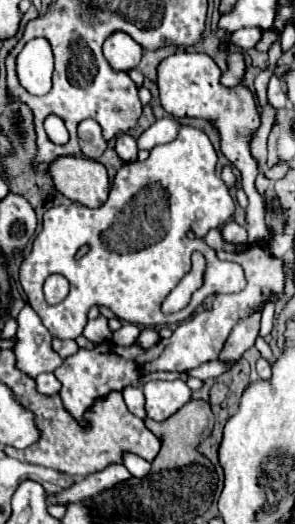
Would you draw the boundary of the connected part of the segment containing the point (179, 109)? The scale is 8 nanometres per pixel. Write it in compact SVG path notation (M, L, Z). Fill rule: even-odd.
M173 53L165 61L161 61L157 69L157 85L159 85L159 99L167 113L175 117L189 117L189 119L205 119L213 125L220 141L220 149L233 163L233 167L241 173L241 187L248 198L246 212L246 229L249 245L263 245L270 239L270 230L265 223L263 197L255 191L253 181L259 175L259 163L251 155L251 142L259 125L261 115L257 109L257 99L253 91L239 83L237 87L225 87L221 83L223 71L215 65L215 61L203 53Z

